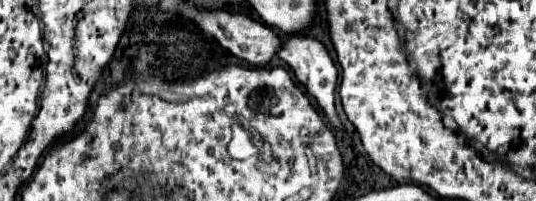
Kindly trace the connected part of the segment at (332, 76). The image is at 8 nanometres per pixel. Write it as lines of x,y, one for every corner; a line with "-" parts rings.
290,35
290,37
286,39
286,43
282,45
282,49
278,51
278,57
280,57
282,61
286,61
286,63
292,67
296,79
298,79
298,81
306,87
306,91
318,101
318,105
320,105
320,109
324,111
328,123
330,123
334,129
340,129
342,123
340,123
338,115
336,115
336,109
334,109
334,93
336,93
336,83
338,83
338,69
336,69
334,61
330,59
326,47
324,47
320,41
316,41
314,37

